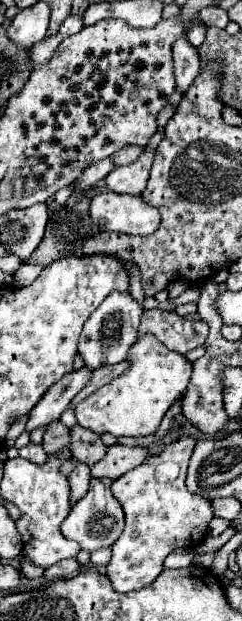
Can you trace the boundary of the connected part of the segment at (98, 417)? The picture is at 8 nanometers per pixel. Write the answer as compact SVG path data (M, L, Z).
M140 337L128 353L130 369L116 377L112 383L104 385L84 401L76 405L76 419L84 429L90 429L98 435L112 433L114 437L140 437L152 435L164 413L174 401L178 401L192 375L192 363L184 355L178 355L150 337Z

